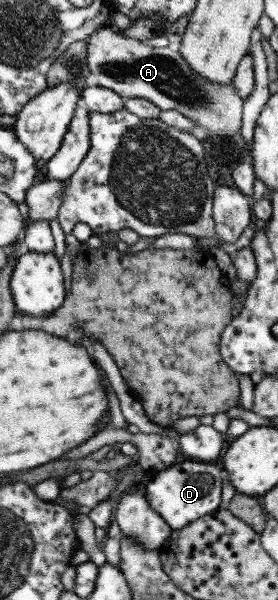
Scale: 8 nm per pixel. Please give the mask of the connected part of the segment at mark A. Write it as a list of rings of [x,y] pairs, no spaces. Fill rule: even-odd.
[[[109,24],[91,33],[85,52],[84,62],[97,79],[97,87],[107,88],[123,99],[144,98],[160,110],[177,110],[211,135],[231,136],[240,130],[242,98],[232,86],[213,84],[199,76],[179,52],[127,39]]]

